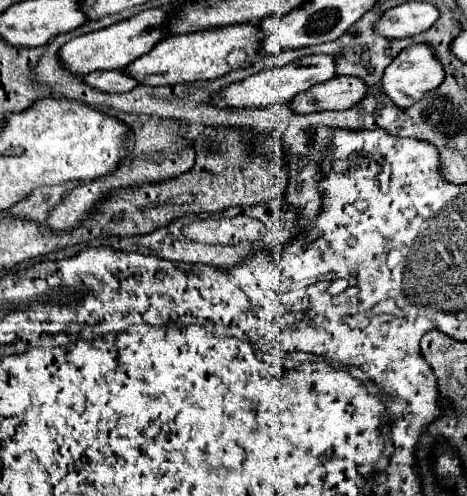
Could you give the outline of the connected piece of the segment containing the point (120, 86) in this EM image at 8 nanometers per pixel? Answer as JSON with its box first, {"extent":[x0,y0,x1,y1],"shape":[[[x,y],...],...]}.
{"extent":[84,69,138,93],"shape":[[[126,69],[94,71],[94,73],[86,75],[84,81],[90,83],[92,87],[108,91],[108,93],[126,93],[126,91],[138,87],[138,81],[130,81],[130,77],[126,77]]]}

